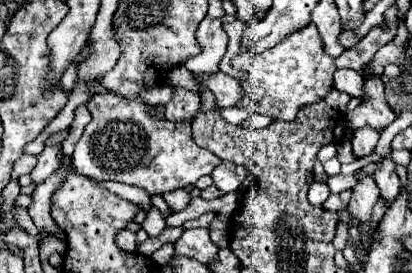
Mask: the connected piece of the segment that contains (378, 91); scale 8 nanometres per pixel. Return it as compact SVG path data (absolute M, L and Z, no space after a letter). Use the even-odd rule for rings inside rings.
M371 77L365 81L365 91L371 97L369 101L363 101L355 111L345 113L345 123L349 129L363 129L371 127L377 129L379 133L393 123L395 113L387 105L385 95L383 95L383 83L379 77Z

